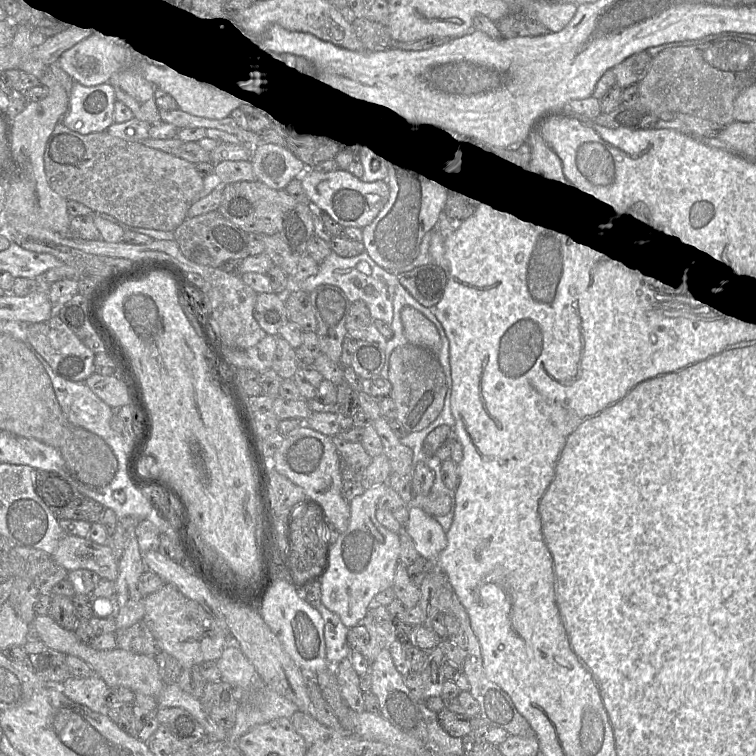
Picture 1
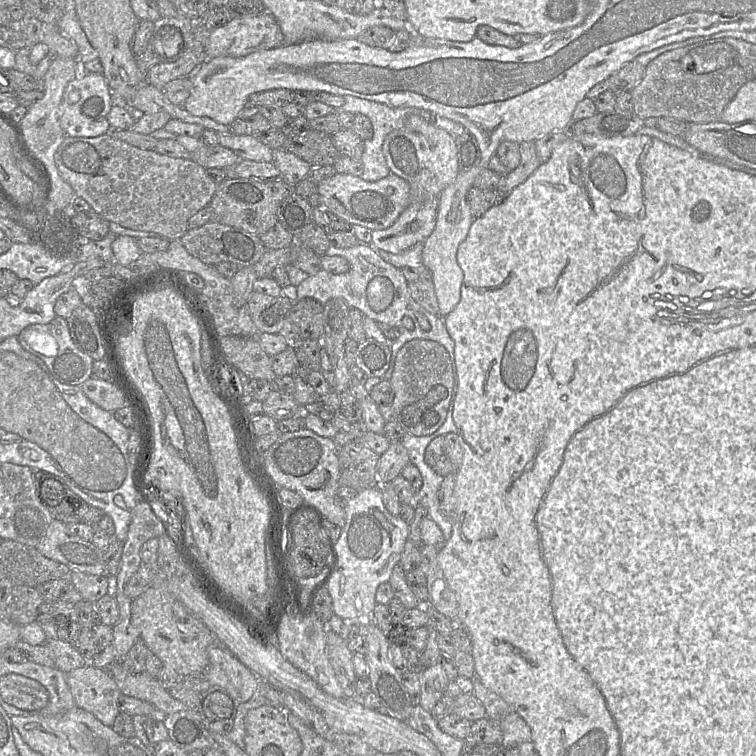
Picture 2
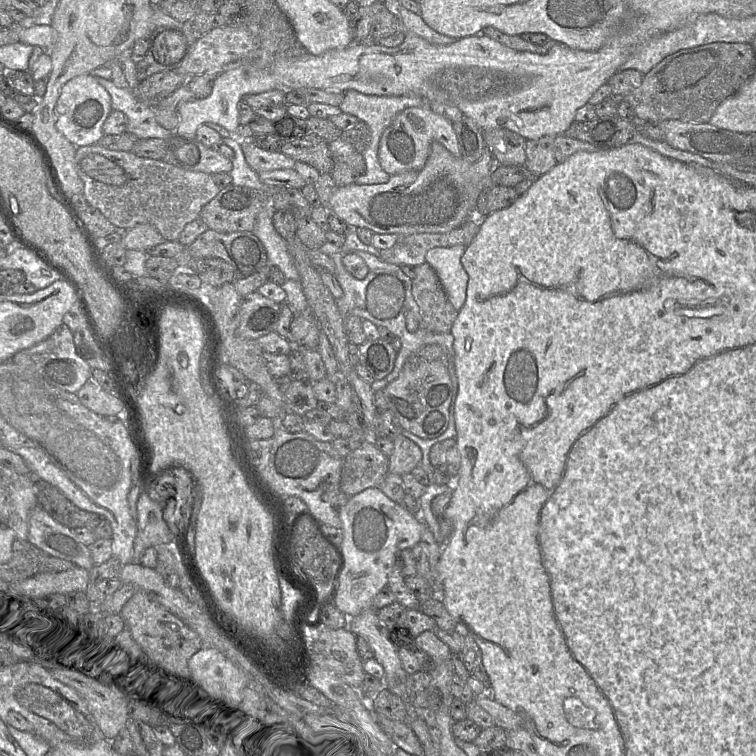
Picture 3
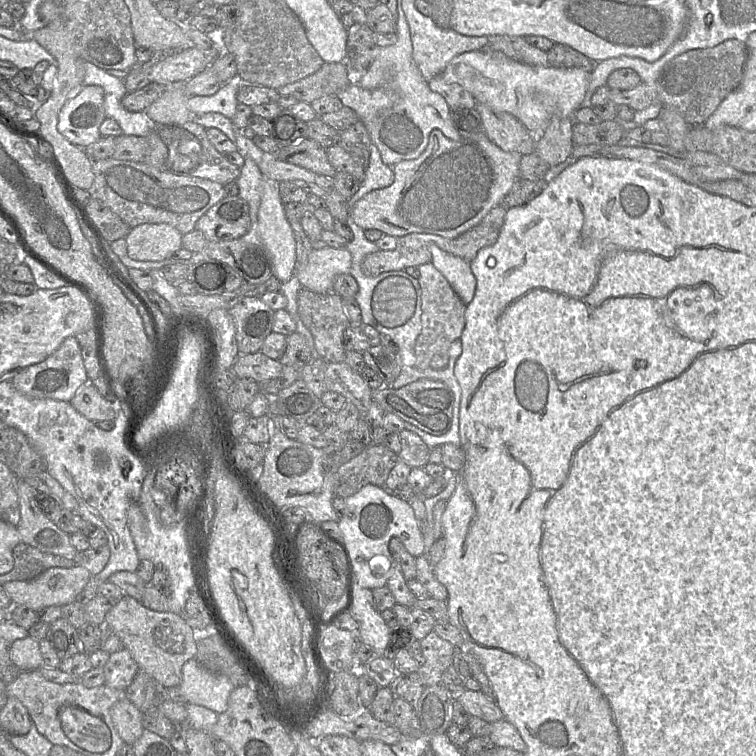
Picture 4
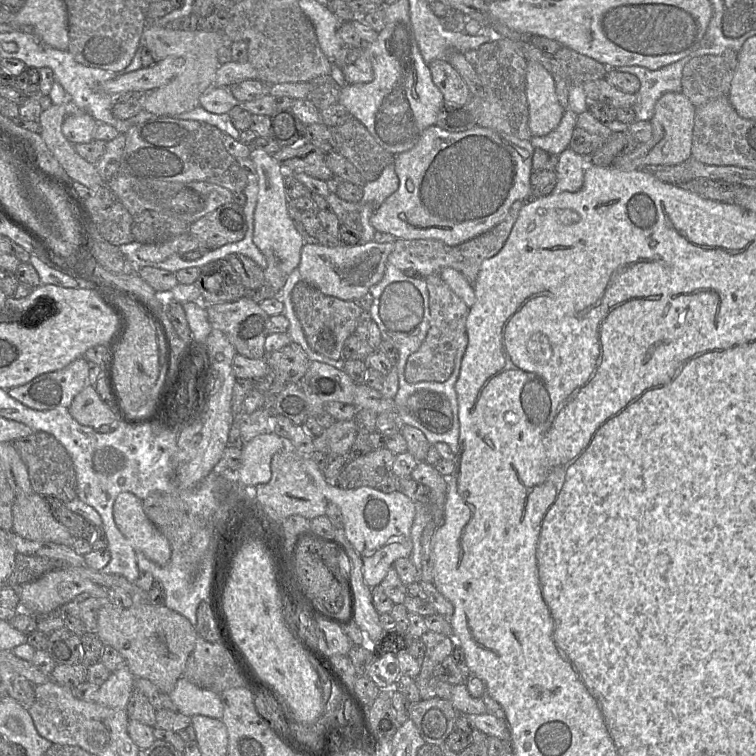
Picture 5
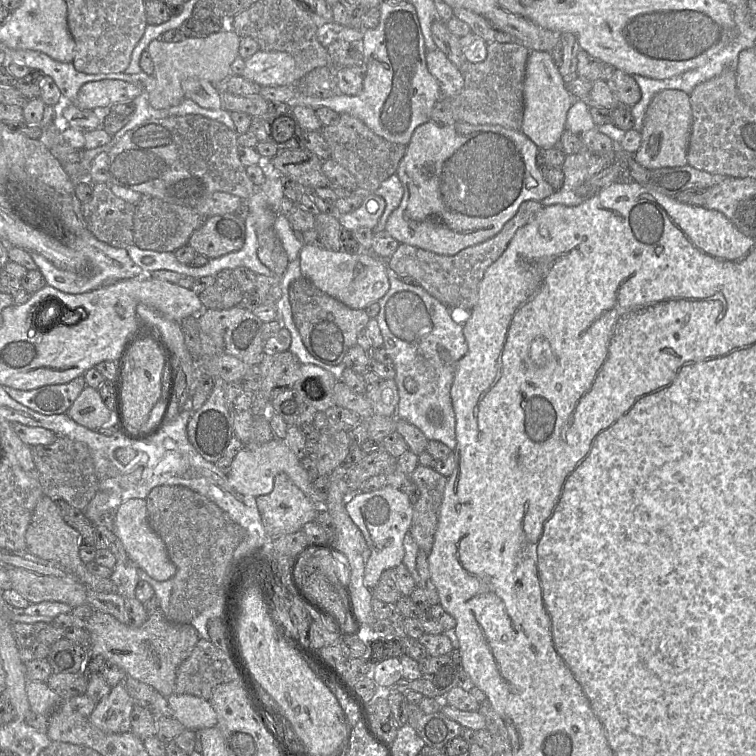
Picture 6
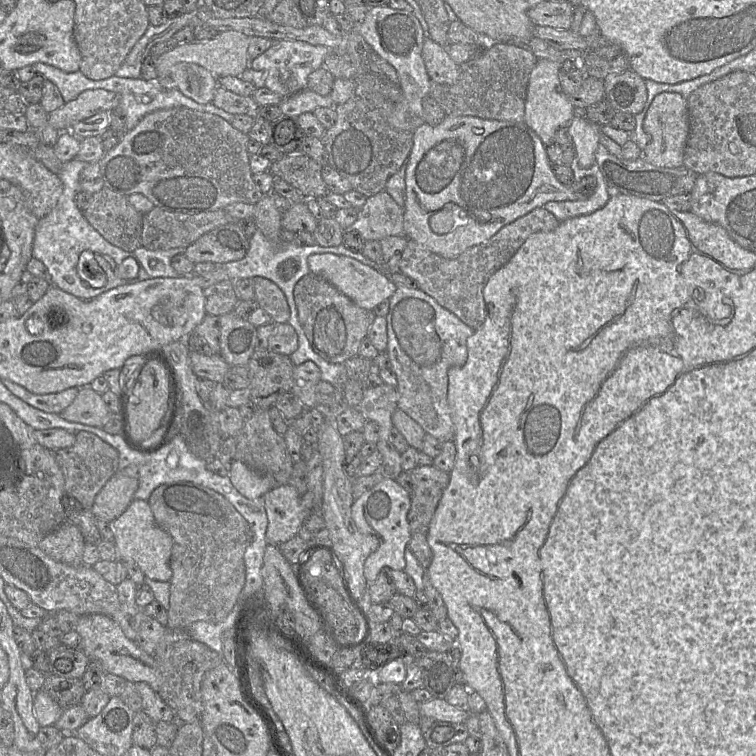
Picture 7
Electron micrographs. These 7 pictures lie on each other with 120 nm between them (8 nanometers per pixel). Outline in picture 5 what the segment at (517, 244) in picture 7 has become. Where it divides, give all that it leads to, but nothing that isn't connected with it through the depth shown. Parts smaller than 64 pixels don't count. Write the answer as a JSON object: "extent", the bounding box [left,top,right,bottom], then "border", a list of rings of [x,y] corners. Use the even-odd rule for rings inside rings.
{"extent":[387,198,532,288],"border":[[[526,198],[515,201],[500,223],[487,232],[456,246],[448,246],[438,240],[397,239],[394,242],[394,250],[388,256],[387,263],[402,272],[405,270],[414,270],[422,278],[435,274],[440,275],[443,268],[450,267],[460,272],[474,288],[482,262],[495,256],[502,249],[518,218],[521,208],[532,199]]]}

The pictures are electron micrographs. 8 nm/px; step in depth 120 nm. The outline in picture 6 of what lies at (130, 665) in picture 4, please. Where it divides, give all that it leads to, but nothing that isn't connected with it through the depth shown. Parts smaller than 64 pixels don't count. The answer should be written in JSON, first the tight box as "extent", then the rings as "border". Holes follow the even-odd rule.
{"extent":[88,682,134,733],"border":[[[124,682],[111,688],[100,700],[88,719],[106,733],[124,733],[131,730],[131,713],[134,703]]]}

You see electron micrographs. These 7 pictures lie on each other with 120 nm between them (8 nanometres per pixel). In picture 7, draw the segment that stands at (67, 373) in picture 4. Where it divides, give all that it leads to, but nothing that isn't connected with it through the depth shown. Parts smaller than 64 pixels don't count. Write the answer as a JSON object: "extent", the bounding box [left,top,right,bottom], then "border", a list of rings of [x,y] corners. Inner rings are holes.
{"extent":[2,379,79,414],"border":[[[2,379],[3,385],[15,396],[30,406],[47,413],[60,414],[76,398],[79,388],[70,387],[61,392],[34,394],[19,384],[8,379]]]}

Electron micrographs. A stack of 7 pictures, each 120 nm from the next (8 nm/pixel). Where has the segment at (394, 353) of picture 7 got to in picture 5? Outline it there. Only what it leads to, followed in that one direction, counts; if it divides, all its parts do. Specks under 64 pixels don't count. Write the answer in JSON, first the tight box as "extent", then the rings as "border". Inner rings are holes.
{"extent":[368,263,468,454],"border":[[[387,263],[383,278],[381,281],[370,288],[369,293],[372,296],[372,305],[368,311],[371,320],[377,324],[382,340],[391,343],[398,352],[398,360],[396,363],[398,373],[398,392],[394,397],[396,412],[404,424],[417,428],[430,440],[432,440],[432,445],[438,443],[435,442],[435,440],[442,440],[443,443],[449,445],[451,451],[454,454],[457,454],[460,422],[455,383],[459,377],[461,361],[468,344],[467,334],[464,333],[462,336],[460,336],[457,342],[453,371],[446,381],[422,381],[415,384],[408,383],[405,379],[405,368],[407,360],[411,354],[420,348],[421,344],[425,340],[430,326],[429,295],[425,279],[422,277],[409,277],[398,268]],[[418,390],[429,390],[432,392],[437,392],[443,394],[448,399],[453,414],[453,425],[450,431],[445,434],[432,433],[410,415],[406,408],[407,400],[414,392]]]}

